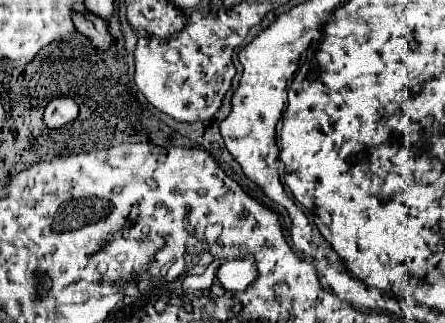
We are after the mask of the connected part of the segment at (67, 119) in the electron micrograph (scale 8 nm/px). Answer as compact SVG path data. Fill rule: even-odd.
M57 97L45 107L45 125L49 129L63 127L63 125L71 123L77 117L77 111L79 111L79 107L73 99Z

